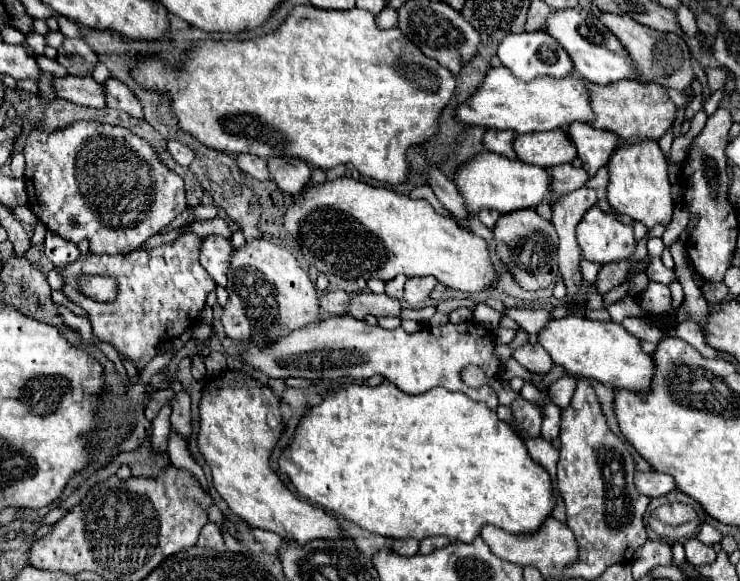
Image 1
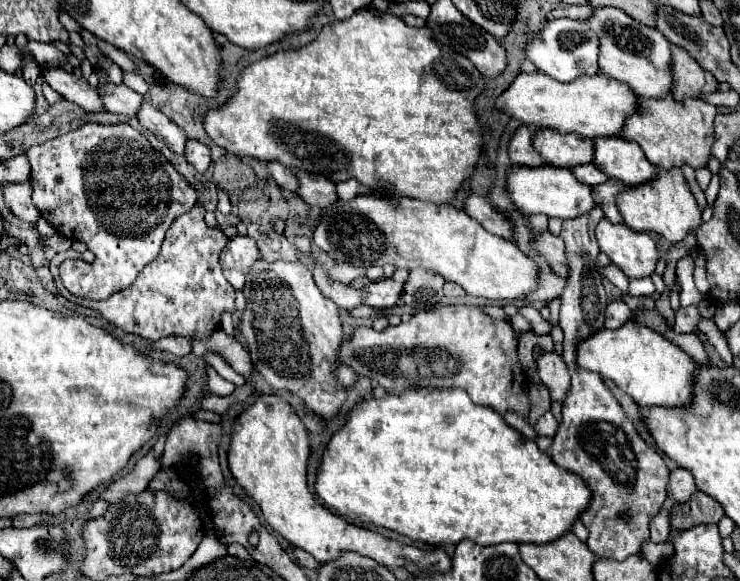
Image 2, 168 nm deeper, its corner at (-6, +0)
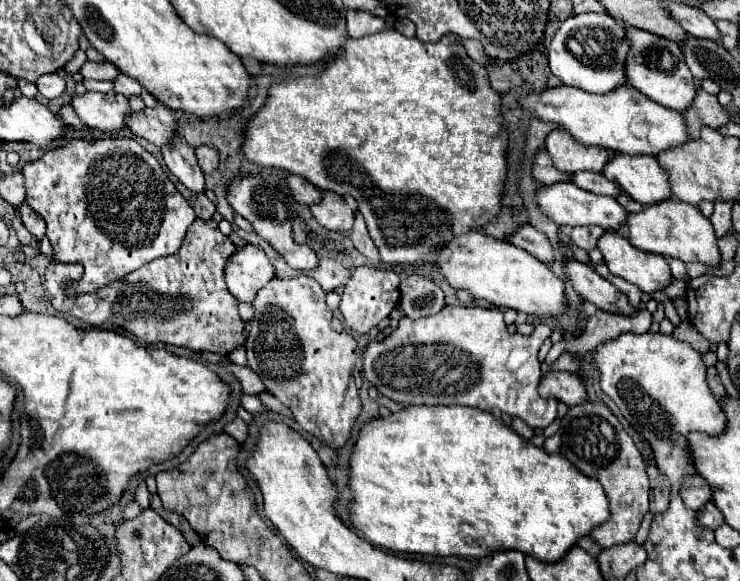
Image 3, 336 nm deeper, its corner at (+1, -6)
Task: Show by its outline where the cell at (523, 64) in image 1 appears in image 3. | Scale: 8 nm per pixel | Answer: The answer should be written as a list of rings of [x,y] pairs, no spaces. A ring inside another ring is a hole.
[[[578,14],[570,16],[562,22],[562,26],[552,36],[548,48],[548,68],[554,76],[562,80],[564,86],[574,86],[584,92],[610,92],[626,82],[624,70],[620,72],[620,64],[624,64],[628,44],[624,40],[624,26],[616,22],[608,14]]]

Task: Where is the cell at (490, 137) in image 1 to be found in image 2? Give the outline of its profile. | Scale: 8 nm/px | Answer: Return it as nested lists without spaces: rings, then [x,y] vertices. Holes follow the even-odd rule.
[[[521,126],[509,146],[509,156],[513,166],[529,166],[529,168],[537,168],[537,166],[547,166],[547,162],[541,158],[541,154],[533,148],[533,134],[527,126]]]

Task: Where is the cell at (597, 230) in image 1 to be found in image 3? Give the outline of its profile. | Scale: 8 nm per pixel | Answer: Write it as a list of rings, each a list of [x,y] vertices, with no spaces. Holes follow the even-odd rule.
[[[604,232],[598,240],[598,250],[614,276],[624,278],[646,294],[664,290],[672,278],[668,262],[662,256],[634,248],[618,232]]]

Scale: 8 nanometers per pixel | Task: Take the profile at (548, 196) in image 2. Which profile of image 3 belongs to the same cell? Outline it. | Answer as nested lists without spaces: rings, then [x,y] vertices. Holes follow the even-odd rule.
[[[556,182],[550,186],[538,186],[536,190],[536,206],[538,210],[550,218],[552,222],[556,222],[558,226],[590,226],[590,224],[598,224],[604,230],[618,230],[624,220],[626,220],[626,210],[612,198],[612,196],[598,196],[592,192],[586,192],[578,186],[574,186],[572,182]]]

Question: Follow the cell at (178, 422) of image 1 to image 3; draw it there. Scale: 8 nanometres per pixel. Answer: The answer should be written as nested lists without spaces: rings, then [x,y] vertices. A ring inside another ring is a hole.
[[[239,417],[224,427],[224,432],[232,436],[238,443],[243,443],[248,436],[248,426]]]

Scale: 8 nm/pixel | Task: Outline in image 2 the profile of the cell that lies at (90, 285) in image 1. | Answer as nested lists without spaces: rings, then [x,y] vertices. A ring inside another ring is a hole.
[[[85,124],[61,138],[53,138],[45,144],[39,144],[39,146],[31,146],[27,150],[27,158],[31,162],[31,186],[33,186],[33,202],[35,206],[41,210],[41,216],[63,236],[71,238],[71,240],[81,240],[87,244],[87,248],[95,254],[95,260],[92,263],[86,263],[78,260],[65,260],[59,267],[59,274],[63,282],[63,286],[73,294],[73,296],[79,296],[79,298],[89,298],[89,300],[105,300],[109,298],[113,292],[117,290],[123,290],[127,288],[129,284],[135,282],[135,278],[139,276],[139,272],[143,270],[143,266],[147,266],[161,250],[161,244],[165,240],[165,232],[169,230],[169,226],[173,224],[173,220],[185,212],[189,212],[189,208],[193,208],[197,204],[197,192],[193,190],[193,186],[173,168],[173,164],[163,156],[159,154],[151,144],[149,140],[137,132],[133,126],[129,124]]]

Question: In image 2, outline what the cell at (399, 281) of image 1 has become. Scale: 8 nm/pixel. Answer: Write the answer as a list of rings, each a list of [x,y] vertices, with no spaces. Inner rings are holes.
[[[395,270],[395,274],[391,278],[381,278],[381,280],[365,284],[363,286],[363,292],[365,292],[363,304],[371,306],[375,310],[393,308],[395,302],[399,300],[399,296],[401,296],[407,274],[409,274],[409,270]]]

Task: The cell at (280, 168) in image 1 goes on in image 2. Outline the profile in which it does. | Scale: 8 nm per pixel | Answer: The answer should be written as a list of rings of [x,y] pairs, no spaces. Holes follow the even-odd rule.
[[[299,172],[299,196],[309,206],[329,208],[333,202],[339,200],[335,184],[325,176],[315,176],[309,172]]]

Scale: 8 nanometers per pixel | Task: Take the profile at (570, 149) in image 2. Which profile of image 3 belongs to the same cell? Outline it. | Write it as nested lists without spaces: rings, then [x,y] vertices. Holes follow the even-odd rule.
[[[552,130],[546,138],[546,150],[552,158],[552,164],[560,172],[600,172],[602,166],[608,160],[608,150],[606,148],[590,148],[590,146],[580,146],[576,144],[568,132],[562,130]]]

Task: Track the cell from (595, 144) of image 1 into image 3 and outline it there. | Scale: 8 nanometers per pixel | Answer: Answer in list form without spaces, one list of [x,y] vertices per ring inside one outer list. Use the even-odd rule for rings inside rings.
[[[612,152],[610,160],[602,168],[602,176],[618,184],[622,194],[628,194],[640,204],[652,204],[672,196],[666,172],[662,172],[656,158],[648,154],[630,156]]]

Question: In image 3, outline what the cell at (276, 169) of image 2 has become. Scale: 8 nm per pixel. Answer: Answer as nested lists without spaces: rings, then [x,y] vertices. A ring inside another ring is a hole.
[[[288,176],[288,188],[290,188],[290,194],[296,202],[300,204],[314,204],[314,200],[318,200],[318,196],[322,194],[318,188],[314,188],[314,184],[310,184],[306,178],[302,176]]]

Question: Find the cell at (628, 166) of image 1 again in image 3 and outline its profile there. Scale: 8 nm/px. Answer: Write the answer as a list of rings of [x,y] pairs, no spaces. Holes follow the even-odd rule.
[[[662,200],[646,206],[638,214],[628,214],[628,240],[640,250],[678,258],[682,262],[702,262],[702,264],[720,264],[720,252],[716,246],[714,228],[708,218],[702,216],[698,206],[686,204],[680,200]]]

